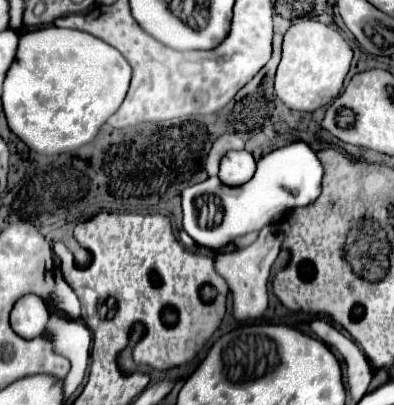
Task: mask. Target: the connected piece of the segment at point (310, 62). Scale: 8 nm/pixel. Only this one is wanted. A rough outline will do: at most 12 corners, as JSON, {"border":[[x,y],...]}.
{"border":[[298,19],[284,35],[276,95],[316,111],[340,95],[352,49]]}

